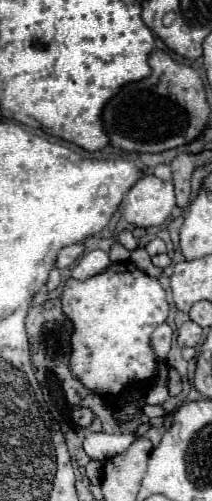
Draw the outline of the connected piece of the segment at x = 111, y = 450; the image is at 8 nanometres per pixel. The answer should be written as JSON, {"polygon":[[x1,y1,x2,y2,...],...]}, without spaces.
{"polygon":[[89,432,83,440,83,450,87,456,99,462,107,462,109,458,125,452,129,444,133,444,133,434,103,434,103,432]]}

